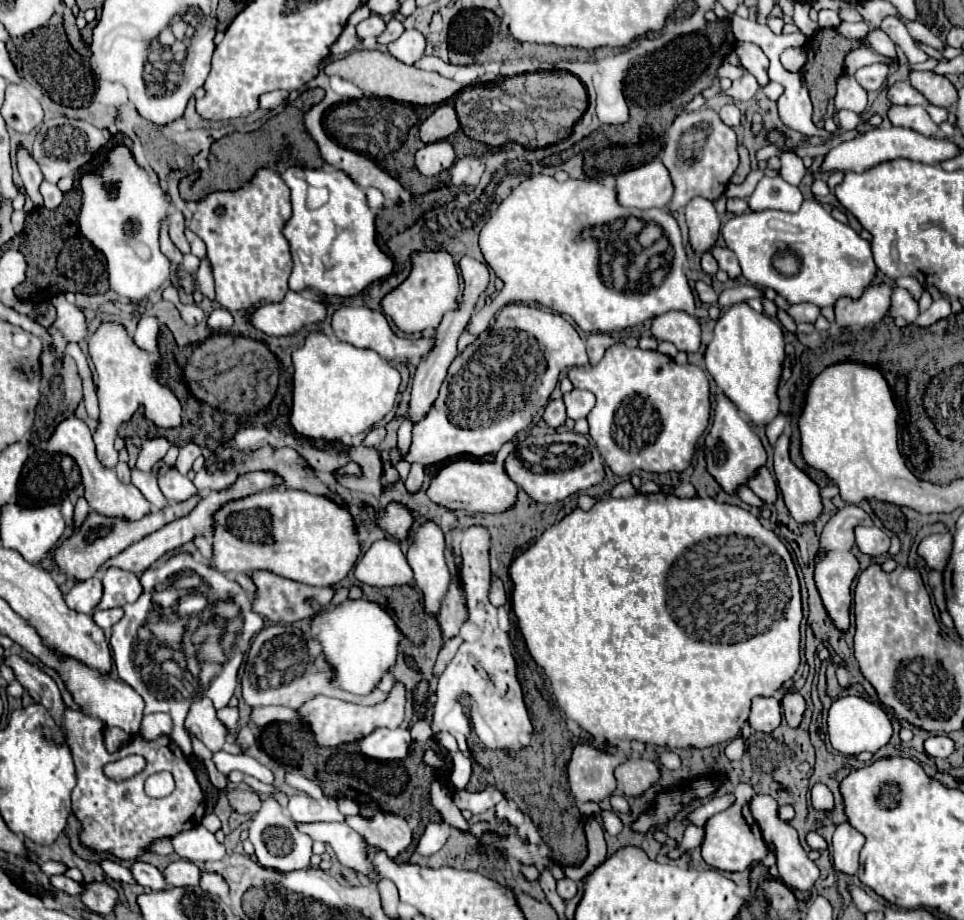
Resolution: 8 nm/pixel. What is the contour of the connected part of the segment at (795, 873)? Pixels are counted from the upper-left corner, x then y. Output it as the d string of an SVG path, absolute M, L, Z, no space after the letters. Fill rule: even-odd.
M756 795L750 801L750 811L752 811L756 823L760 825L760 831L762 831L762 837L764 837L766 847L776 855L776 867L778 867L780 879L788 887L792 887L792 889L802 889L802 891L812 889L812 885L816 883L820 871L818 871L816 863L808 859L804 847L800 845L800 839L798 839L796 829L790 823L786 823L786 821L782 821L778 817L778 803L772 797L768 797L768 795Z

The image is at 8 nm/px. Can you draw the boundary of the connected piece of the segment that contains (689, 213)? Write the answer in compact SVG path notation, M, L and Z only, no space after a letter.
M694 197L686 205L686 223L690 227L690 243L694 251L710 251L720 235L720 217L710 199Z

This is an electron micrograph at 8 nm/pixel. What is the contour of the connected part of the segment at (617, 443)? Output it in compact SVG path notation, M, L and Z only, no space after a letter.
M616 343L606 351L598 365L586 369L572 367L568 379L576 389L588 389L596 395L596 405L588 414L589 435L606 465L616 475L628 475L636 469L652 473L686 471L692 465L698 437L704 433L710 417L708 377L696 365L678 365L674 359L658 351L644 351L640 347L630 349L624 343Z

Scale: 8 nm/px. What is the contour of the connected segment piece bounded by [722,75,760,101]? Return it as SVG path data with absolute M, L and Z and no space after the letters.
M744 75L742 79L736 79L730 89L724 89L722 95L728 95L728 97L732 97L732 99L744 101L744 99L752 99L758 89L760 89L760 87L758 87L758 81L756 81L752 75Z

